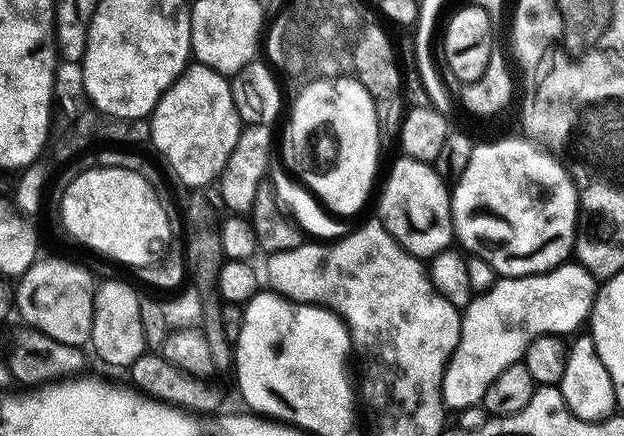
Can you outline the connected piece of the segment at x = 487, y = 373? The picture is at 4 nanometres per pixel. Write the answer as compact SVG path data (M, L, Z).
M565 261L558 269L545 271L543 275L497 278L489 291L479 292L463 308L458 345L442 383L445 408L459 413L483 404L490 381L494 381L502 369L521 362L530 341L543 335L568 337L579 332L583 328L580 326L589 322L597 290L596 276L575 261Z

